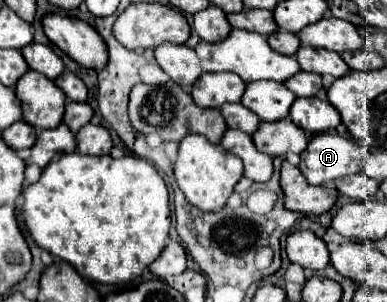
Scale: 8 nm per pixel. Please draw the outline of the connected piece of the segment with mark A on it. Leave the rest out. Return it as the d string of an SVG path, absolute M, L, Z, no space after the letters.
M318 134L302 154L300 170L308 184L320 186L360 170L362 152L356 142L338 134Z

